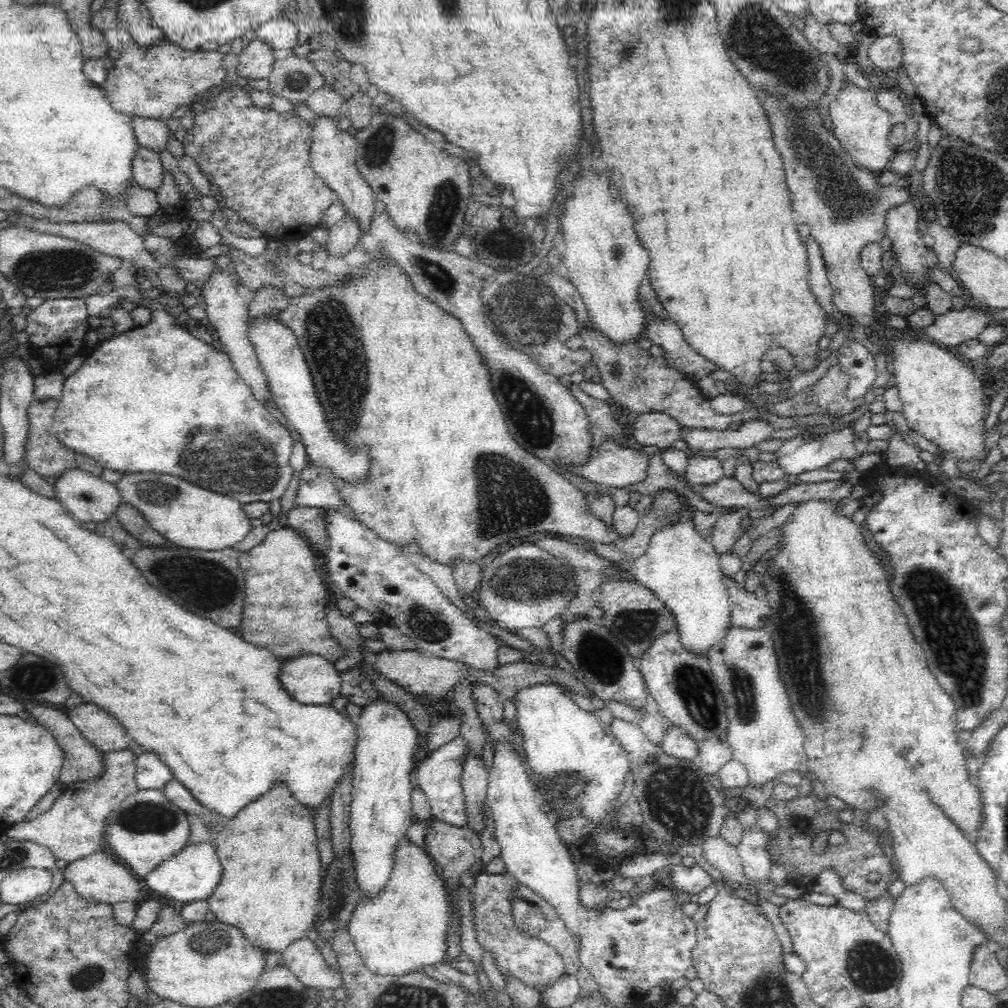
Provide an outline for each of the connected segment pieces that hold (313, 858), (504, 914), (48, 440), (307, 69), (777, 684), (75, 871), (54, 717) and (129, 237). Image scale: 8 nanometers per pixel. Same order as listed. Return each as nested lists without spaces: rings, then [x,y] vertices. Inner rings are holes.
[[[278,782],[278,786],[273,786],[268,794],[260,795],[254,802],[245,806],[238,814],[228,820],[225,829],[222,829],[216,837],[215,851],[217,852],[219,861],[223,864],[223,878],[219,880],[218,888],[214,890],[214,894],[207,898],[209,902],[209,911],[214,914],[216,921],[226,923],[230,926],[238,927],[242,931],[242,935],[248,939],[250,945],[256,949],[267,952],[278,953],[283,956],[284,951],[296,942],[297,940],[306,938],[312,920],[317,914],[317,904],[319,902],[319,888],[320,888],[320,857],[318,857],[318,849],[315,834],[315,821],[312,818],[312,813],[306,809],[306,806],[300,805],[290,790],[286,789],[286,785]]]
[[[482,870],[472,877],[474,886],[470,889],[470,895],[476,938],[483,950],[491,953],[493,962],[504,980],[514,977],[540,994],[544,989],[556,984],[562,975],[566,975],[560,953],[541,938],[524,934],[514,924],[511,896],[521,883],[507,871],[489,874]]]
[[[47,400],[42,402],[32,402],[30,410],[27,412],[29,418],[29,437],[25,446],[25,458],[27,466],[41,477],[54,476],[58,478],[65,470],[83,470],[95,477],[100,477],[103,466],[92,457],[80,454],[78,451],[68,449],[58,440],[58,432],[54,428],[54,415],[58,408],[59,400]]]
[[[296,55],[274,60],[267,79],[272,96],[284,97],[296,104],[304,103],[310,93],[325,86],[322,74],[312,62]]]
[[[734,627],[728,629],[726,638],[714,646],[707,655],[718,689],[722,691],[727,706],[729,727],[726,731],[726,745],[732,751],[732,757],[744,764],[748,769],[749,787],[761,787],[772,782],[776,787],[781,785],[781,776],[788,771],[797,770],[805,773],[808,768],[805,751],[805,736],[801,726],[790,709],[790,701],[786,694],[785,684],[781,680],[778,659],[769,632],[764,629],[743,629]]]
[[[102,850],[76,861],[68,862],[61,870],[63,882],[69,882],[77,894],[88,901],[106,902],[111,905],[121,901],[133,901],[138,898],[143,885],[143,882],[127,866],[120,865],[118,861],[108,857]]]
[[[26,704],[26,709],[24,710],[38,722],[38,725],[50,730],[50,734],[56,739],[58,747],[61,748],[62,753],[65,755],[59,775],[59,780],[62,784],[75,783],[76,780],[90,780],[90,778],[96,778],[96,776],[104,774],[104,767],[102,767],[103,754],[90,744],[88,740],[85,740],[82,733],[80,733],[68,716],[55,708],[42,706],[42,704],[38,706]]]
[[[20,214],[17,218],[9,221],[10,226],[23,227],[24,229],[32,229],[40,232],[40,234],[62,235],[69,239],[76,239],[78,242],[86,243],[94,250],[101,251],[104,254],[114,257],[123,258],[133,263],[133,269],[147,268],[148,270],[159,270],[159,265],[145,247],[142,235],[138,235],[127,223],[122,221],[109,222],[83,222],[83,223],[52,223],[45,219],[36,219],[30,214]]]

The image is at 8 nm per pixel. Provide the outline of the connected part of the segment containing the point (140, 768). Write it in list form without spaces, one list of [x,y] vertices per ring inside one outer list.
[[[155,752],[137,756],[135,781],[139,790],[162,789],[172,778],[172,771]]]

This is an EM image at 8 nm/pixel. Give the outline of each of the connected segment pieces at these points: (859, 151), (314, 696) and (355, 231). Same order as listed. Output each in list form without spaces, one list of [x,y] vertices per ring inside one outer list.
[[[846,82],[828,110],[836,139],[849,152],[856,165],[868,171],[883,170],[890,165],[894,156],[894,149],[888,144],[888,132],[892,128],[891,114],[879,107],[877,92],[871,85],[870,88],[860,88]]]
[[[302,656],[283,661],[280,683],[304,705],[330,705],[340,696],[341,677],[337,668],[320,656]]]
[[[346,215],[329,228],[328,242],[323,248],[328,256],[344,260],[343,258],[354,250],[361,235],[358,221],[354,221],[352,217]]]

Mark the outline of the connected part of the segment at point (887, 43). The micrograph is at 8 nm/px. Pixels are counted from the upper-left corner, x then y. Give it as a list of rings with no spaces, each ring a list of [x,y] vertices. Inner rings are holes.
[[[889,35],[876,38],[868,46],[867,54],[873,62],[872,66],[876,66],[878,70],[884,70],[884,72],[902,70],[903,48],[897,36]]]

